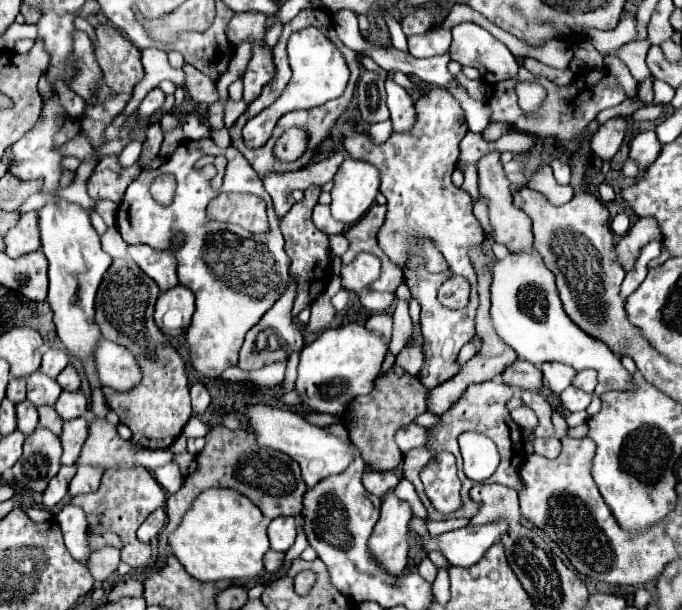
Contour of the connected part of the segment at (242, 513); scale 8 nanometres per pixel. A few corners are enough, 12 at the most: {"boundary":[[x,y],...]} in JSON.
{"boundary":[[239,492],[197,496],[169,546],[201,582],[265,570],[271,520]]}

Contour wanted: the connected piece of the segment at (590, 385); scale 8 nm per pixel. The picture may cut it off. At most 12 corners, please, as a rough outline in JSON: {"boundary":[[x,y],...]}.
{"boundary":[[581,370],[573,386],[591,394],[597,386],[595,370]]}

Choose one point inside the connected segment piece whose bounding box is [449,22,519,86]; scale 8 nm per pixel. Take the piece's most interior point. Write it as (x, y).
(473, 46)

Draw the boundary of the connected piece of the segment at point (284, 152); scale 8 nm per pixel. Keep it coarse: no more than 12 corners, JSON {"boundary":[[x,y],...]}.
{"boundary":[[289,128],[275,152],[295,160],[303,154],[307,138],[299,128]]}

